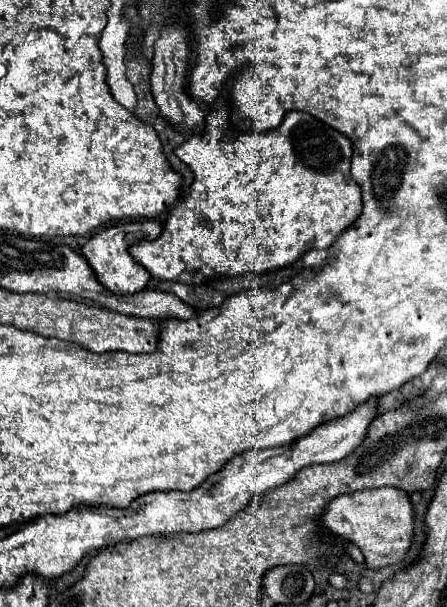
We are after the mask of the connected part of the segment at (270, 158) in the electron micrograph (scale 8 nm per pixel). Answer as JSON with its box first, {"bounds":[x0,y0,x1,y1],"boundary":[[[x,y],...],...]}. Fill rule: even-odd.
{"bounds":[81,99,363,295],"boundary":[[[219,99],[219,103],[215,105],[215,109],[211,109],[207,113],[207,117],[205,117],[205,133],[203,135],[191,135],[191,137],[187,137],[187,141],[181,147],[175,149],[175,155],[183,163],[187,163],[191,167],[191,171],[195,175],[195,181],[191,185],[191,193],[179,205],[175,205],[171,209],[163,233],[161,233],[161,225],[157,221],[151,221],[151,219],[147,219],[147,221],[133,221],[133,223],[121,223],[121,225],[113,225],[113,227],[107,227],[107,229],[95,233],[81,247],[81,255],[85,257],[85,261],[89,263],[89,267],[93,269],[93,273],[97,275],[97,281],[107,291],[111,291],[115,295],[135,295],[135,293],[139,293],[139,291],[143,291],[147,287],[147,283],[149,283],[151,277],[155,277],[159,281],[177,281],[179,279],[179,283],[185,283],[185,285],[201,285],[207,279],[213,279],[213,277],[223,277],[223,275],[235,277],[235,275],[245,275],[245,273],[263,273],[263,271],[273,271],[273,269],[289,267],[289,265],[297,263],[309,249],[327,249],[335,241],[335,235],[339,235],[339,231],[343,231],[347,227],[347,223],[351,223],[351,219],[357,219],[359,217],[359,211],[363,209],[361,189],[351,179],[351,155],[353,155],[351,141],[343,133],[331,129],[329,125],[325,125],[319,119],[315,119],[311,115],[305,115],[301,111],[287,113],[285,119],[283,119],[283,123],[277,129],[271,129],[271,131],[265,131],[265,133],[241,133],[241,131],[235,131],[229,125],[229,121],[227,121],[227,99]],[[147,233],[161,233],[161,235],[155,241],[141,241],[141,239],[147,239]]]}

